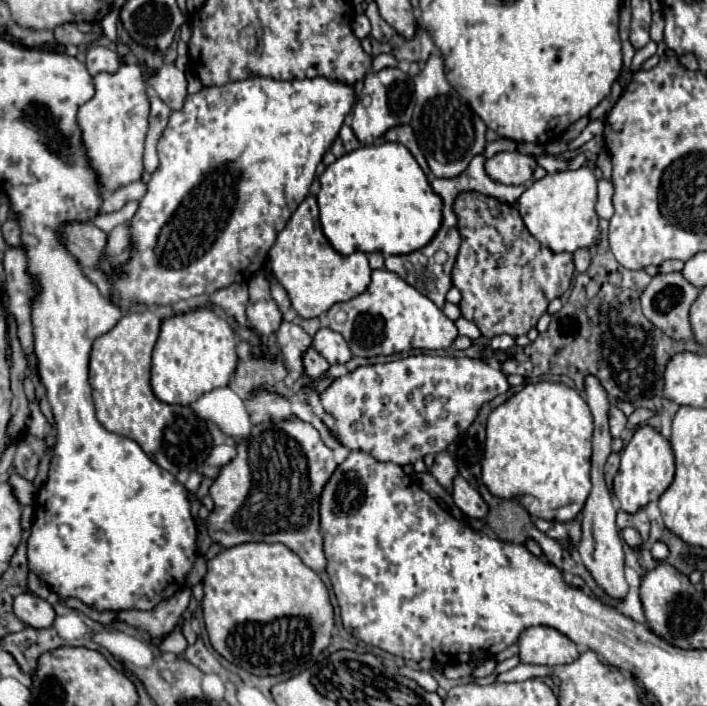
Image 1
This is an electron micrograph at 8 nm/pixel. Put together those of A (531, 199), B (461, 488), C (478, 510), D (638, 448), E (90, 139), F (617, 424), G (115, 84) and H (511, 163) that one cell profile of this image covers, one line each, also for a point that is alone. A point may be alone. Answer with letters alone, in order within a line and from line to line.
A
B C
D
E G
F
H

